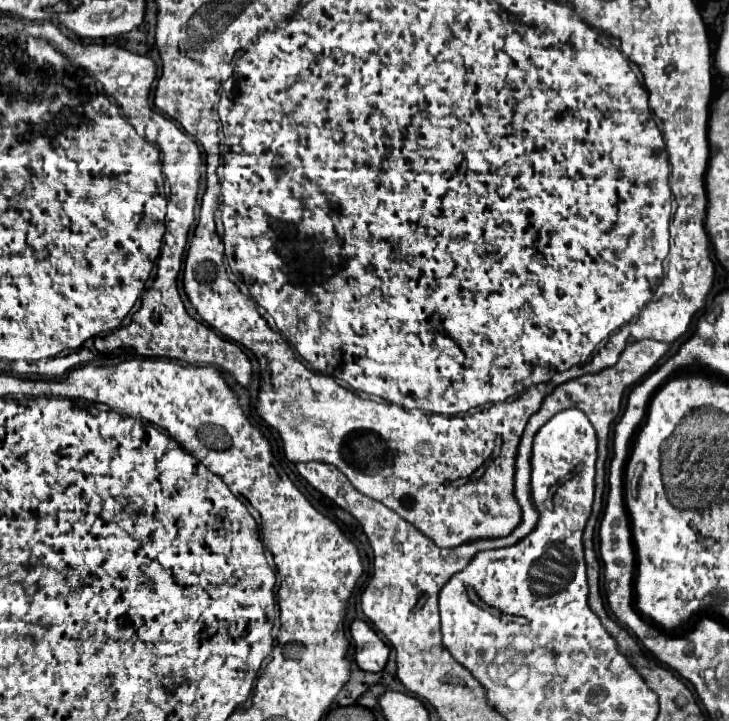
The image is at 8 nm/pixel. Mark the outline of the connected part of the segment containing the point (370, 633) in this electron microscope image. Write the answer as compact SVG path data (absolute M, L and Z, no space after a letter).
M360 619L352 621L350 633L352 633L354 647L356 647L358 667L370 673L382 671L388 661L390 647L378 637L378 633L366 621L360 621Z

